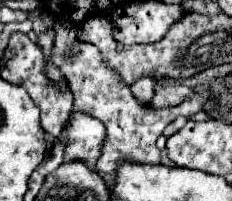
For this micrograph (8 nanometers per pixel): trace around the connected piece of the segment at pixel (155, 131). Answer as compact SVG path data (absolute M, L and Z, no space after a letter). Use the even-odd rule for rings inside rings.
M57 22L57 36L55 36L55 50L53 50L53 62L59 66L61 73L69 80L69 88L74 95L73 112L83 110L93 118L101 120L107 128L107 140L103 144L103 154L97 162L97 168L103 174L113 176L119 162L139 162L139 164L161 164L161 152L155 146L157 138L163 134L165 126L171 124L177 116L190 117L199 112L203 102L211 96L209 92L195 93L195 96L187 98L179 108L163 108L153 110L151 106L141 106L133 96L131 90L119 80L115 72L111 72L103 62L101 54L93 44L79 42L77 30L69 22ZM65 48L73 48L73 58L63 58Z

